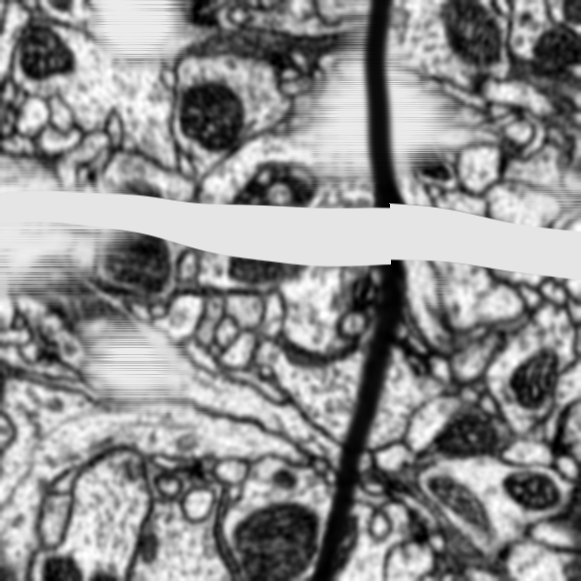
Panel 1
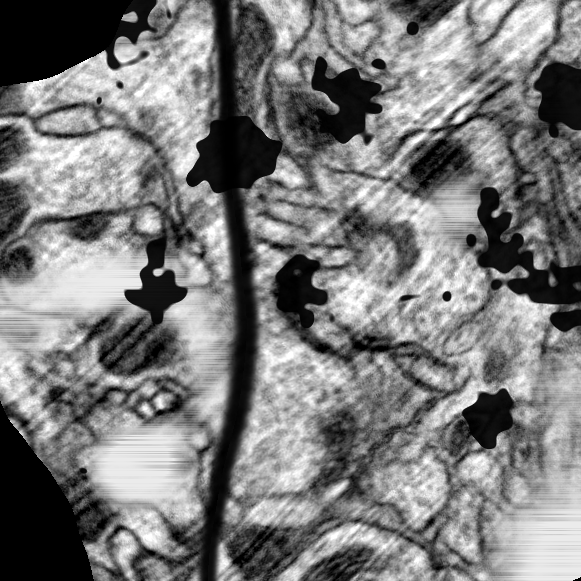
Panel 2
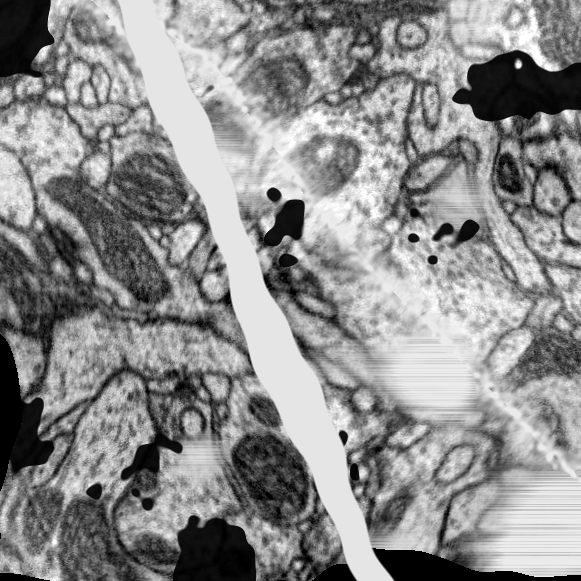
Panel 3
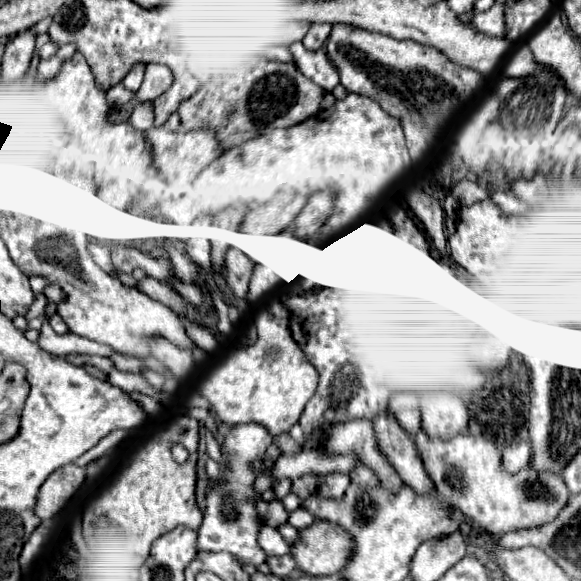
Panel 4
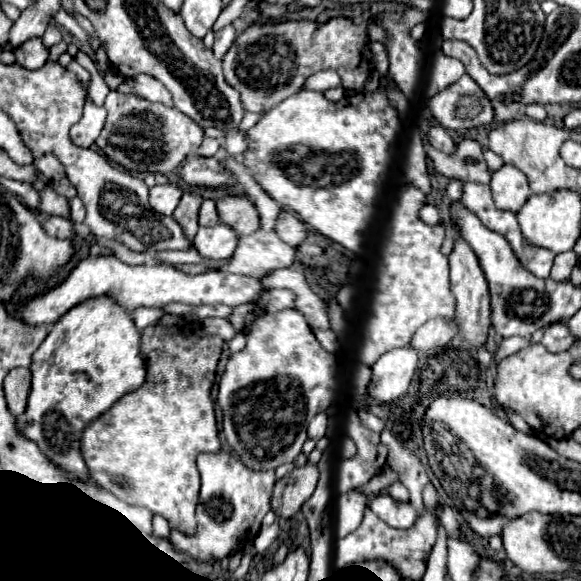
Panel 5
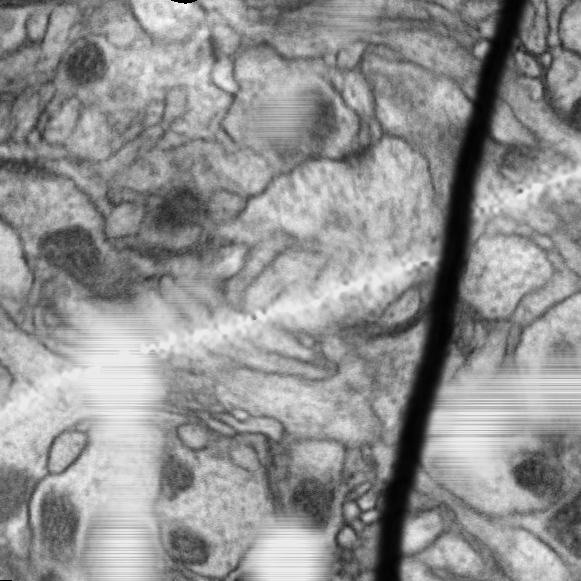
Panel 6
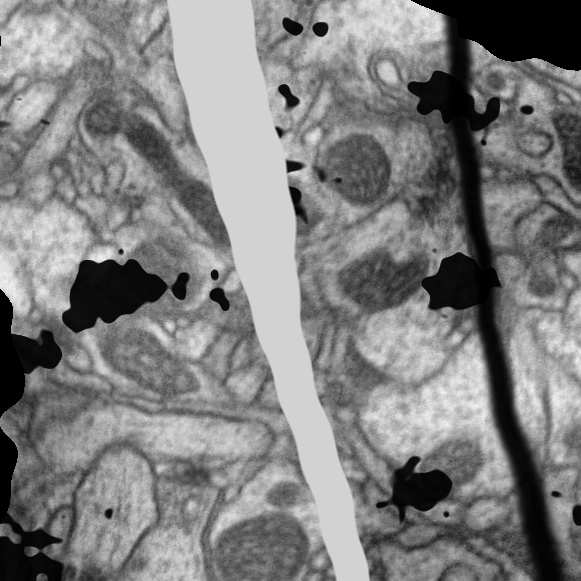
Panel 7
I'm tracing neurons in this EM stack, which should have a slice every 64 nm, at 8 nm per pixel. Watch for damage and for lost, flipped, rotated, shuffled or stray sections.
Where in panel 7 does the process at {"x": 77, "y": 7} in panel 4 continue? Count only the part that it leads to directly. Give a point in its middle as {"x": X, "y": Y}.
{"x": 117, "y": 125}

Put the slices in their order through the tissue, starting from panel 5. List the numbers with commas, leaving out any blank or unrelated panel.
5, 7, 3, 1, 2, 6, 4

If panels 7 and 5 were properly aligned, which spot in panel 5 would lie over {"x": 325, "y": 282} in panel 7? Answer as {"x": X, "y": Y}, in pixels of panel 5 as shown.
{"x": 241, "y": 159}

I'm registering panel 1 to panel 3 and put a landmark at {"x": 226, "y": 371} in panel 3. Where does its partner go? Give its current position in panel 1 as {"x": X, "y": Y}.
{"x": 250, "y": 450}

